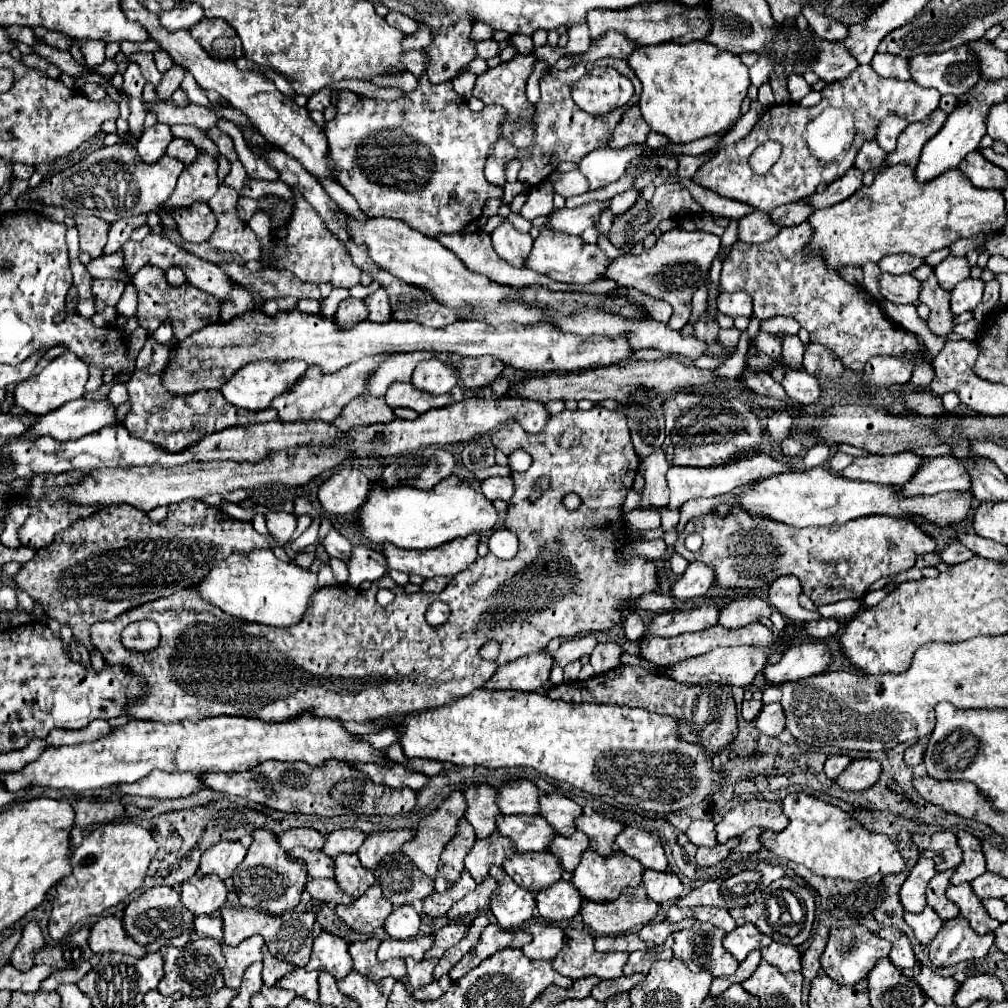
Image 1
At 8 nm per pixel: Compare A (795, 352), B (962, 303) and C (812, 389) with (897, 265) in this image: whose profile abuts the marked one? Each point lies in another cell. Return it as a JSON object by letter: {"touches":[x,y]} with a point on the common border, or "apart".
{"A":"apart","B":"apart","C":"apart"}

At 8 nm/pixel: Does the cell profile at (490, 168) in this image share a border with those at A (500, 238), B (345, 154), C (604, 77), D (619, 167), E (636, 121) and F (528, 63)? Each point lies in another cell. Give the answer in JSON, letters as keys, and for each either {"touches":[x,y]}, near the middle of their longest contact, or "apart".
{"A":"apart","B":{"touches":[486,178]},"C":{"touches":[581,108]},"D":{"touches":[590,151]},"E":{"touches":[614,129]},"F":{"touches":[534,133]}}

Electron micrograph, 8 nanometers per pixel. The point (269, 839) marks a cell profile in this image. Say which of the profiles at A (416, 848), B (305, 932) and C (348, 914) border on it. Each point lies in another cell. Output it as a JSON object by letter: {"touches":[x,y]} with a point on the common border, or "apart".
{"A":"apart","B":{"touches":[267,912]},"C":"apart"}

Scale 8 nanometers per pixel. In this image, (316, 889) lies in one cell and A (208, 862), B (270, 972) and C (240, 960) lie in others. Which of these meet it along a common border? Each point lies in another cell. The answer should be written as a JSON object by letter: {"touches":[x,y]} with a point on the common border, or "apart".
{"A":"apart","B":"apart","C":"apart"}

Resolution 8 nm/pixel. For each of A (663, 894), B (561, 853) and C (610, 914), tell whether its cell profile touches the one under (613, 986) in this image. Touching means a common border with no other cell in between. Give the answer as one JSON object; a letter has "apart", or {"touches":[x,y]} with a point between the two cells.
{"A":"apart","B":"apart","C":"apart"}

